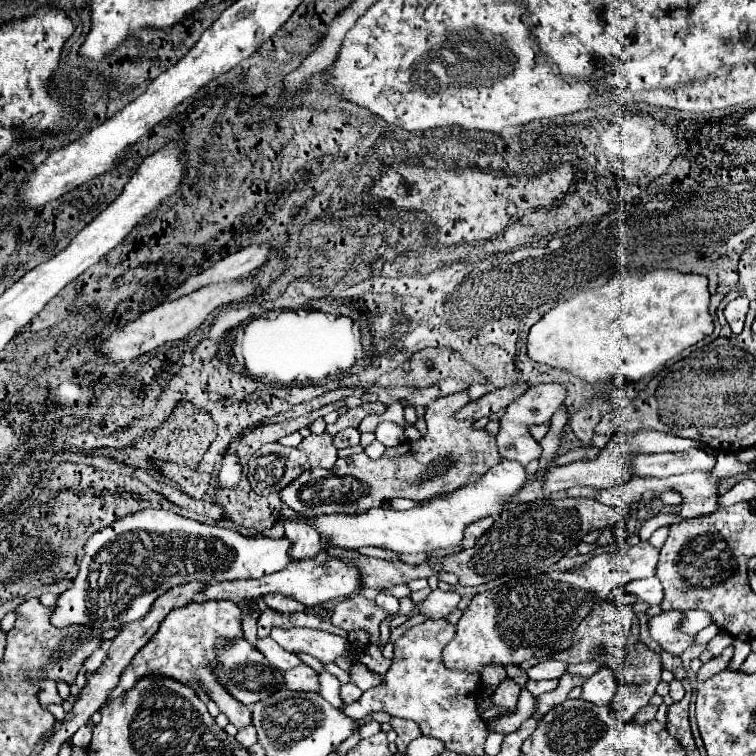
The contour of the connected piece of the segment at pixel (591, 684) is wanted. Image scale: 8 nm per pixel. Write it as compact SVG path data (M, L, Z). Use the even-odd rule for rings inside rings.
M601 668L595 672L587 684L583 684L583 700L593 702L597 706L609 706L611 700L615 698L615 692L619 690L619 684L615 684L615 674L611 668Z

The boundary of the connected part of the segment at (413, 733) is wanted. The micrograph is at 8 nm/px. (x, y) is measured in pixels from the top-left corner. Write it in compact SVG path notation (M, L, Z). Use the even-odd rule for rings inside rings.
M391 718L391 726L393 726L393 730L397 732L397 740L395 740L395 744L397 744L397 750L399 750L401 754L407 752L407 744L409 744L411 740L415 740L415 738L421 736L419 726L417 726L415 722L411 722L411 720Z

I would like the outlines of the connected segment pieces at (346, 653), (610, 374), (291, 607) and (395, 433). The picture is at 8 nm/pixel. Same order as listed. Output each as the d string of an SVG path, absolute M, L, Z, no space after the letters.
M273 628L271 638L285 648L291 654L309 654L321 664L335 664L339 658L349 658L351 666L359 664L359 656L353 650L353 644L343 638L335 636L323 630L313 630L313 628L291 628L291 630L281 630Z
M655 270L655 272L647 272L647 274L627 274L627 272L619 272L615 276L609 278L609 282L601 288L591 288L591 290L585 290L577 296L573 296L571 300L555 306L553 310L549 310L531 330L529 330L529 336L527 336L527 356L531 356L531 360L539 362L539 364L545 364L549 368L559 368L559 370L567 370L571 372L573 376L585 380L587 384L605 384L605 382L611 382L615 380L617 376L625 376L627 380L631 382L639 382L643 376L647 374L653 374L655 370L659 370L665 362L669 362L675 358L675 356L681 354L683 350L687 350L689 346L701 342L703 338L711 336L713 334L713 318L709 314L709 290L707 290L707 278L705 276L699 276L699 274L685 274L685 272L675 272L675 270Z
M267 594L263 596L267 608L279 612L279 614L291 614L291 612L303 612L303 604L297 604L295 600L283 596L283 594Z
M383 422L377 426L375 430L377 434L377 440L383 444L383 446L393 446L393 444L399 444L399 442L405 442L405 436L403 436L403 430L397 426L397 424L391 424L391 422Z

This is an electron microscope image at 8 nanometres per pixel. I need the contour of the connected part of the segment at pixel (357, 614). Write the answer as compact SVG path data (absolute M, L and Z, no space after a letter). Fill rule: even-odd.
M355 594L351 598L341 600L333 614L331 614L331 622L343 630L355 630L355 628L363 628L369 630L371 634L371 642L379 644L379 624L387 614L377 608L377 604L369 598L365 598L363 594Z

